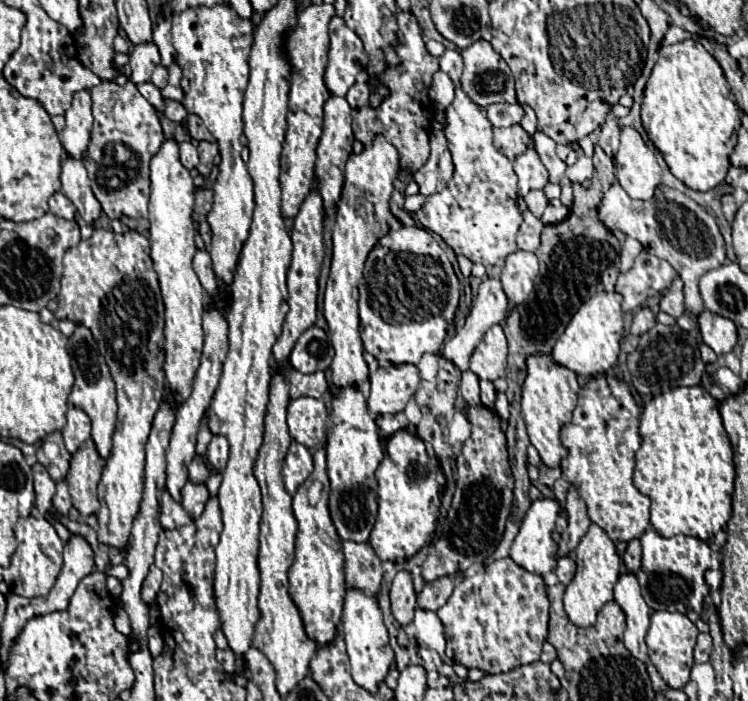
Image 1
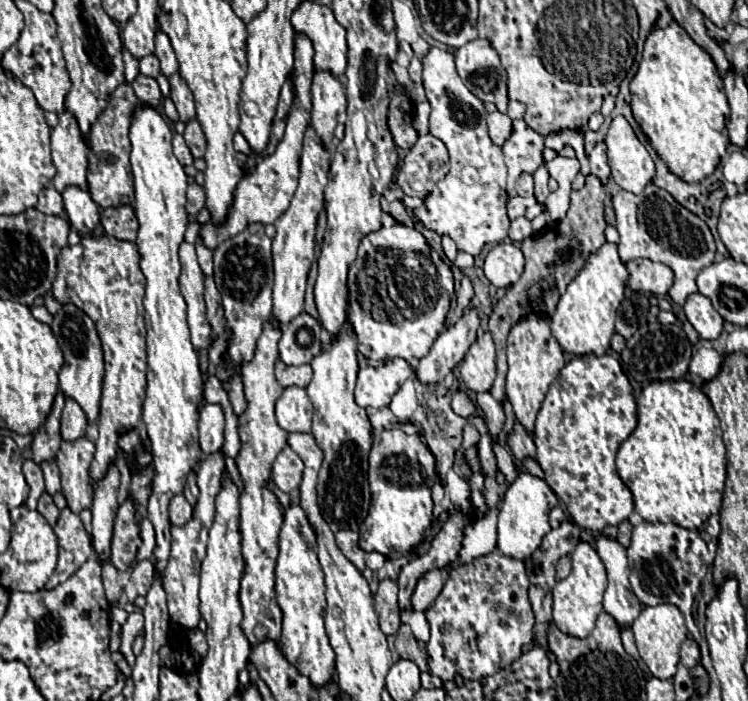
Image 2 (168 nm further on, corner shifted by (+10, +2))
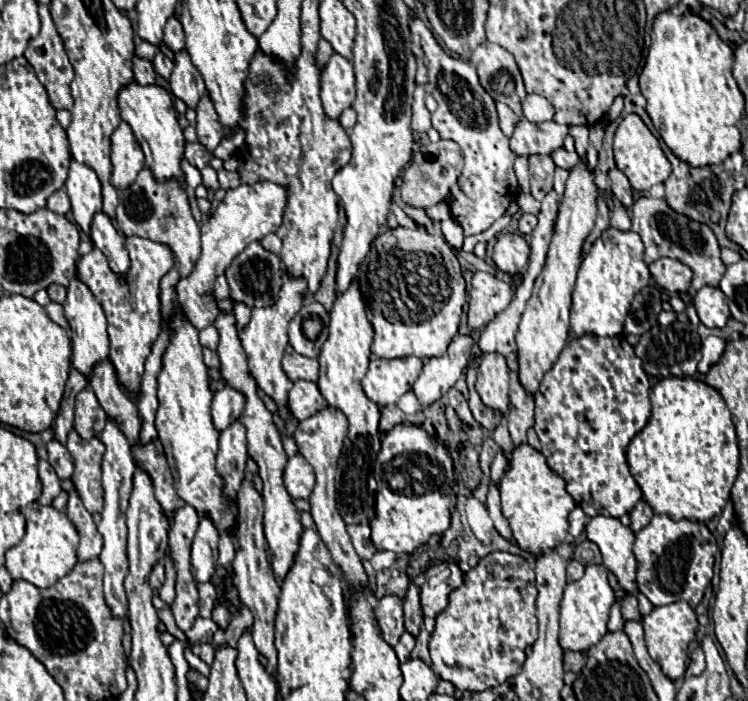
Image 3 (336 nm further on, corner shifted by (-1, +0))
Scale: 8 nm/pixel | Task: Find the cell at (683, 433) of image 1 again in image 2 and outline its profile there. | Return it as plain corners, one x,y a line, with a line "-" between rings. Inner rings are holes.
687,380
651,382
637,398
637,420
635,432
621,444
617,452
617,472
633,494
635,510
643,516
643,520
653,524
671,522
687,530
701,528
709,516
717,514
721,508
727,464
719,418
709,398
701,392
701,388

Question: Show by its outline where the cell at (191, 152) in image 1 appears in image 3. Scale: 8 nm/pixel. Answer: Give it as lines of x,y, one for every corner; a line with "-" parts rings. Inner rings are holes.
194,142
194,144
186,144
186,158
188,158
188,162
192,164
192,166
196,166
198,170
202,170
204,166
208,166
208,162
210,162
210,158
212,158
212,154
200,144
200,142

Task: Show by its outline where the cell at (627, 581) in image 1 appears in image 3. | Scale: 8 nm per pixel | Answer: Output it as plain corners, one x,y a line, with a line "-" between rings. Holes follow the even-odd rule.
596,516
586,526
586,536
600,548
604,566
610,568
626,594
638,592
636,588
636,558
632,554
634,532
618,518

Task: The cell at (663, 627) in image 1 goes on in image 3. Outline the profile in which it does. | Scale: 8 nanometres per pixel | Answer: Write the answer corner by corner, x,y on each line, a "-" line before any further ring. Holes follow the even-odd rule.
680,600
680,602
668,604
668,606
656,606
648,616
642,618
642,626
644,626
644,634
646,634
648,654
652,656
652,660
656,664
660,664
662,672
670,680
676,680
676,678
684,676
686,646
690,646
690,642
696,638
696,630
698,630
696,612
688,606
688,602

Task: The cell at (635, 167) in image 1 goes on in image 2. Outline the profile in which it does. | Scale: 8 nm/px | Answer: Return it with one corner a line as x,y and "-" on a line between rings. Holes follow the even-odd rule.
615,116
605,136
611,178
627,192
641,194
655,176
655,164
623,116

